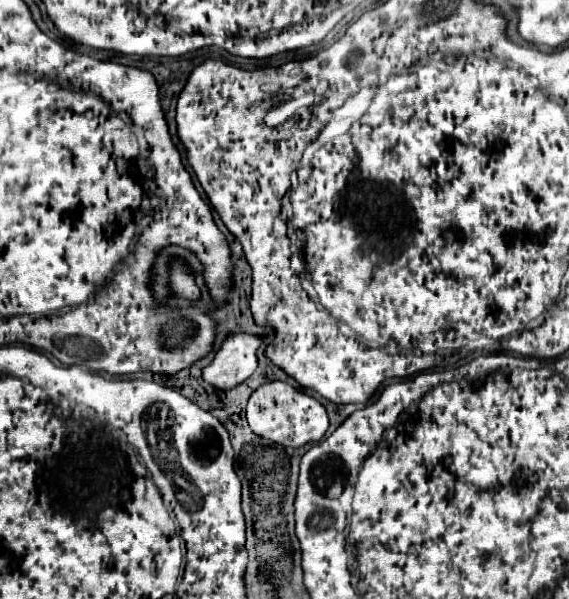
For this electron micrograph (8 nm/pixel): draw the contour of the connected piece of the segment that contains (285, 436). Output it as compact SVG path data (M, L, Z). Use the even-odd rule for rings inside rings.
M283 381L263 383L251 393L249 403L247 403L247 421L255 435L265 437L275 444L293 448L321 440L330 424L325 407L315 397Z

